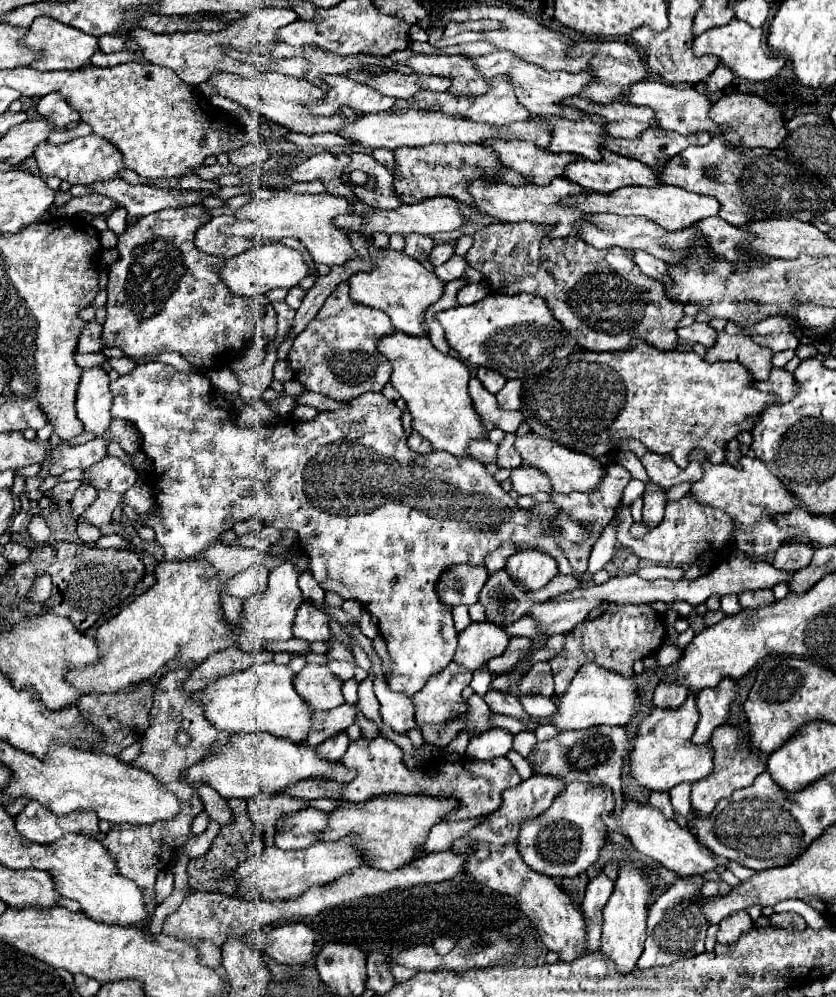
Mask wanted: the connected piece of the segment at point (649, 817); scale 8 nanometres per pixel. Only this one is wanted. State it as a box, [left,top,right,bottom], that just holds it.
[602,800,716,876]

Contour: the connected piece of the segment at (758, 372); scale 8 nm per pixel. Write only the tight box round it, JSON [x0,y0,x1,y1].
[706,332,772,380]

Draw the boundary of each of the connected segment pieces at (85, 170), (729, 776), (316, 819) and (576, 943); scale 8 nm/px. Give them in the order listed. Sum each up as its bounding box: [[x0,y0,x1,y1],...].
[[34,136,124,184],[692,724,766,818],[274,808,326,850],[450,776,586,962]]

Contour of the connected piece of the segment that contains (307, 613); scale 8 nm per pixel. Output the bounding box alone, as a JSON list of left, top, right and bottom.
[292,602,330,642]

